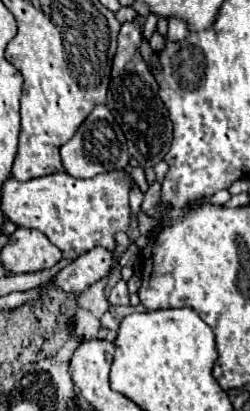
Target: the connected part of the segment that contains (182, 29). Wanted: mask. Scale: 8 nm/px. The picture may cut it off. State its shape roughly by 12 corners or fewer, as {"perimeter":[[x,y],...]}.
{"perimeter":[[182,20],[168,24],[168,40],[184,40],[190,32]]}

